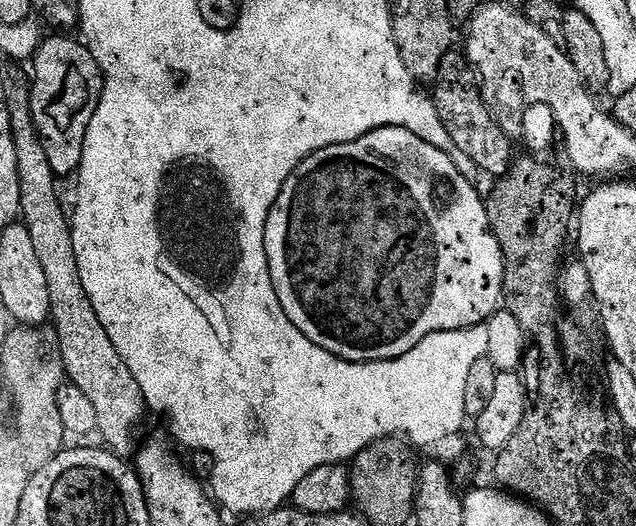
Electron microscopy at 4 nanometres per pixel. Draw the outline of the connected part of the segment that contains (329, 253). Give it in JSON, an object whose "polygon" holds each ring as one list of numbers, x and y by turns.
{"polygon":[[376,128,374,132,368,132,366,136,359,138,355,142,327,146,323,150,310,154,287,178,287,182,283,186,283,190,279,194,279,198,275,202,271,214,267,218,267,226,265,227,265,249,267,250,267,262,269,263,271,282,275,286,275,294,279,298,279,302,283,306,287,318,291,318,291,322,296,328,307,338,311,338,311,342,315,342,315,346,323,346,323,350,327,350,331,354,335,354,339,358,343,358,352,364,370,364,376,360,397,360,403,354,410,352,415,346,419,346,419,342,423,342,423,338,427,338,431,334,435,334,436,332,450,332,451,330,470,328,476,324,486,323,496,314,503,304,503,270,505,269,505,259,503,258,503,250,499,246,499,242,495,238,495,234,489,225,487,210,485,209,485,200,483,199,482,193,457,169,455,162,451,162,449,155,443,150,439,150,435,146,423,142,423,138,419,138,415,133,406,128]]}

